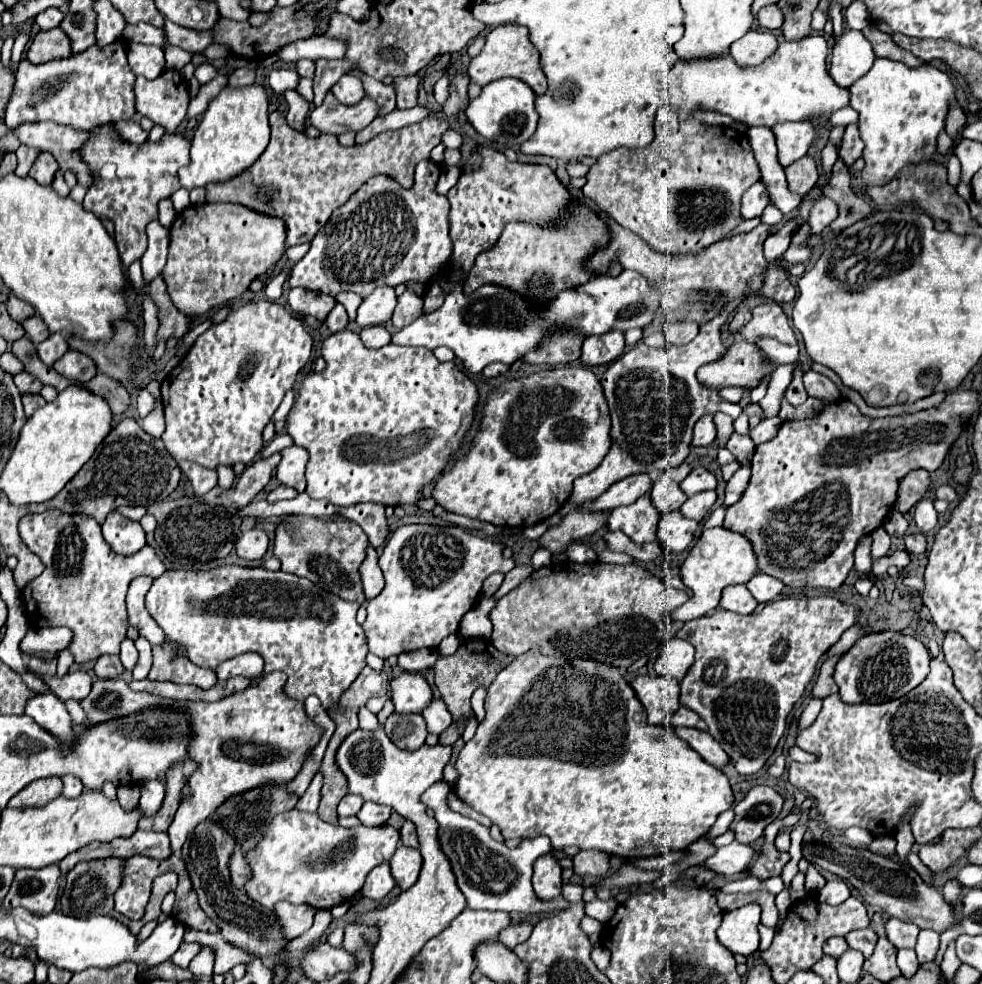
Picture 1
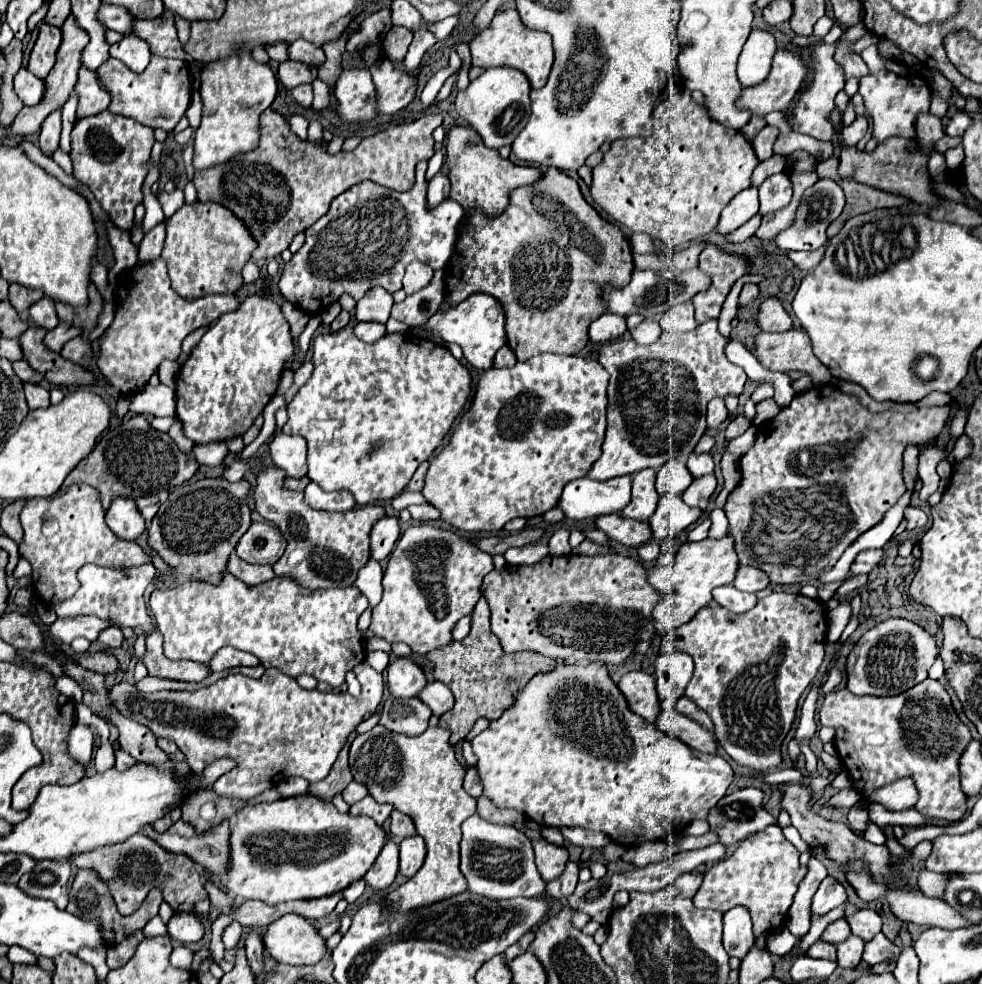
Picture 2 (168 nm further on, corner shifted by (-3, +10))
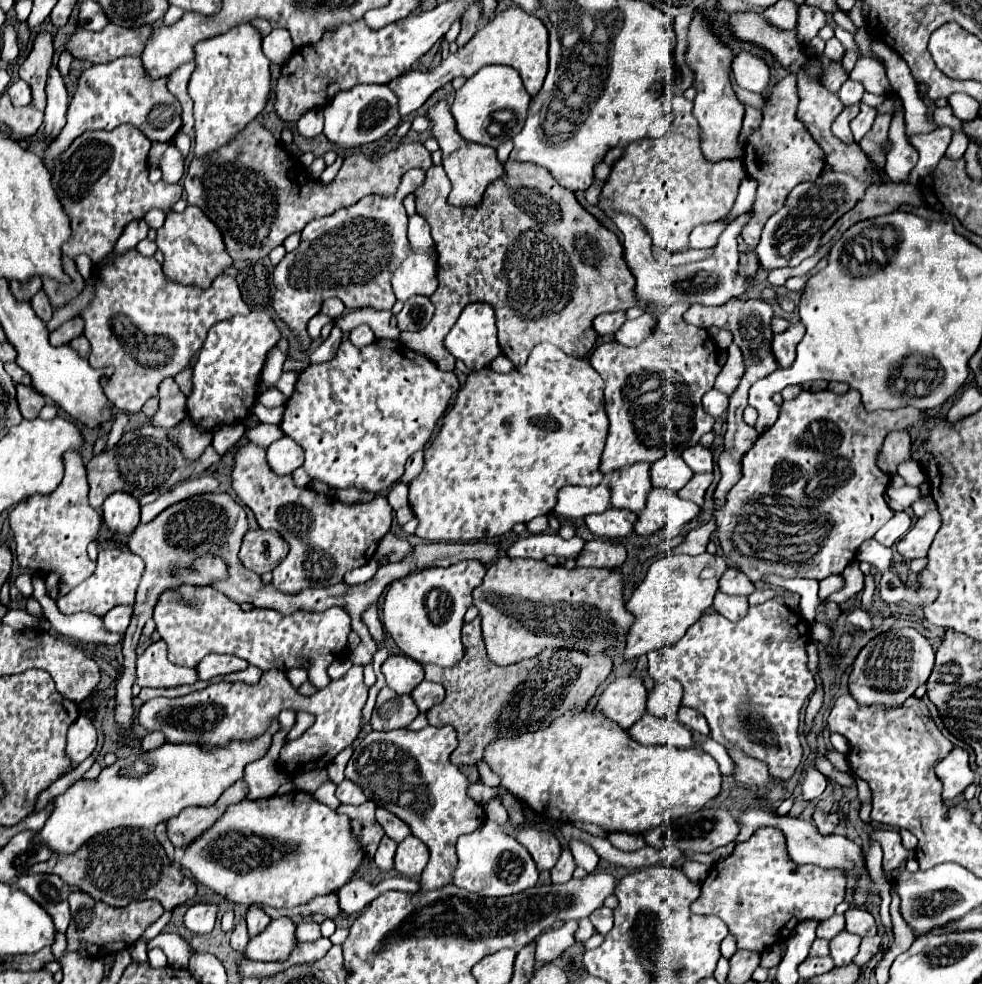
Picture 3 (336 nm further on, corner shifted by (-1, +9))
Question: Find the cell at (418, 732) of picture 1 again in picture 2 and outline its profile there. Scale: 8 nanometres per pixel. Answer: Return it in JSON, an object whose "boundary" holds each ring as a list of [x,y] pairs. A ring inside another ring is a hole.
{"boundary":[[[388,696],[380,716],[380,724],[398,734],[418,736],[428,728],[430,714],[430,708],[420,698],[402,700]]]}

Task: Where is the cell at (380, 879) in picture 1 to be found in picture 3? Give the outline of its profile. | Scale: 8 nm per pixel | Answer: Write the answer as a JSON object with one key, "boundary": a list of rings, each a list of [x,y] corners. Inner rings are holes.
{"boundary":[[[382,837],[382,841],[380,841],[380,845],[378,845],[378,851],[376,851],[376,857],[374,857],[374,861],[376,861],[376,865],[380,867],[380,869],[386,869],[386,871],[390,871],[392,869],[392,865],[394,865],[394,853],[396,853],[396,843],[390,839],[390,837]]]}

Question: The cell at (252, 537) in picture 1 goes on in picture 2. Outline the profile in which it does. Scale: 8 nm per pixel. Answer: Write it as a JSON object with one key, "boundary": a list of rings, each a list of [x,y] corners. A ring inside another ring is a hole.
{"boundary":[[[254,522],[240,538],[236,554],[252,564],[274,564],[286,550],[280,530],[268,522]]]}

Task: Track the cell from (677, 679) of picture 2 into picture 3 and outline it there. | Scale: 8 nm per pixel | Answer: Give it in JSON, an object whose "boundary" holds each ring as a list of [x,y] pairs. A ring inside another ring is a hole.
{"boundary":[[[666,681],[650,693],[646,711],[654,717],[676,721],[678,709],[680,709],[680,699],[682,699],[682,685],[678,681]]]}

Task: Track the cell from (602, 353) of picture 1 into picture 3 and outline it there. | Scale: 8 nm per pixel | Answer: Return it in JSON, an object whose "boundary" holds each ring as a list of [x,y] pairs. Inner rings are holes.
{"boundary":[[[614,311],[614,313],[604,313],[604,315],[598,315],[594,319],[594,329],[598,331],[598,335],[614,335],[626,321],[626,313],[622,311]]]}

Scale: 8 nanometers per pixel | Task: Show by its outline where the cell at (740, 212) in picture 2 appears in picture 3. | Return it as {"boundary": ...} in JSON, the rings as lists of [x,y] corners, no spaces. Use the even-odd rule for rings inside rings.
{"boundary":[[[720,221],[696,227],[696,229],[690,233],[688,249],[710,249],[710,247],[714,247],[722,231],[724,231],[724,225],[722,225]]]}

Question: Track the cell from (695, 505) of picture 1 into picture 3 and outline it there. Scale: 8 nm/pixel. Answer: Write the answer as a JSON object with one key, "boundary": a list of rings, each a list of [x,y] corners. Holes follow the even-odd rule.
{"boundary":[[[696,473],[680,491],[678,497],[686,499],[686,501],[694,501],[696,505],[704,503],[704,493],[712,483],[712,473]]]}

